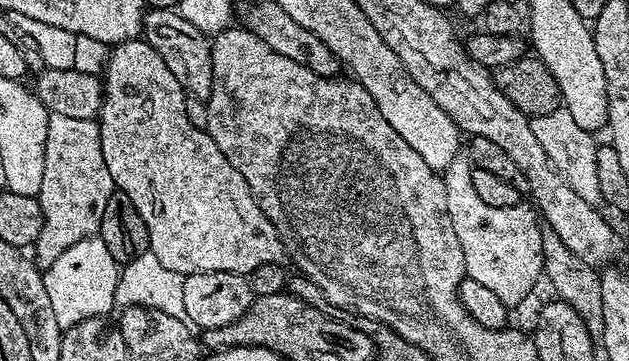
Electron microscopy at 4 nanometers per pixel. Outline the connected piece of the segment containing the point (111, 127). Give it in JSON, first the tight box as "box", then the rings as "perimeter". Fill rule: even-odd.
{"box":[96,38,286,277],"perimeter":[[[145,38],[129,39],[109,52],[104,66],[102,107],[96,116],[100,147],[115,188],[132,197],[136,213],[140,213],[144,225],[148,225],[149,251],[159,259],[160,265],[184,277],[201,271],[223,271],[249,277],[252,269],[260,265],[285,264],[286,247],[280,233],[276,233],[276,225],[268,221],[256,197],[252,197],[248,181],[244,181],[232,161],[220,153],[220,145],[212,141],[206,130],[189,121],[185,113],[186,97],[180,81],[172,77],[172,69],[164,65],[160,53],[156,53]]]}

